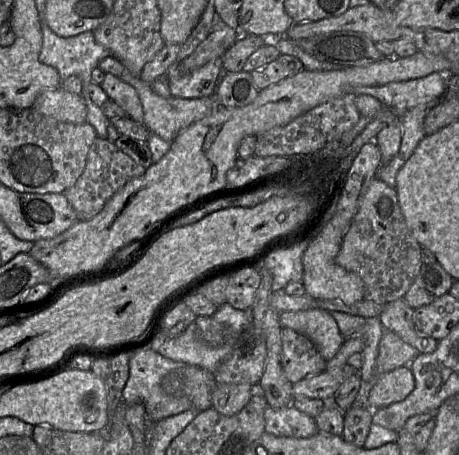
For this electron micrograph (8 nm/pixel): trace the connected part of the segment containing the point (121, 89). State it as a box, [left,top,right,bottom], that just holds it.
[101,73,144,124]

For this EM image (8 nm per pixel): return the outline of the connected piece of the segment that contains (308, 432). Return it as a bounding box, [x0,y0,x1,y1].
[264,405,318,438]

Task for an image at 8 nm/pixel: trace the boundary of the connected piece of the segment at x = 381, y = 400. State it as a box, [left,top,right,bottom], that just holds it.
[368,366,415,411]

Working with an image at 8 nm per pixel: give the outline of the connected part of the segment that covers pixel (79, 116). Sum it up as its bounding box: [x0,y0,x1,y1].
[32,87,87,124]

